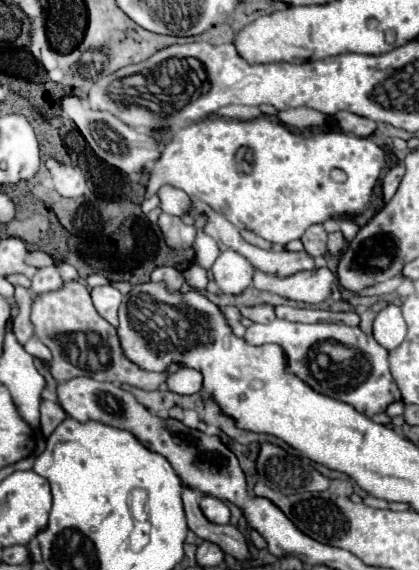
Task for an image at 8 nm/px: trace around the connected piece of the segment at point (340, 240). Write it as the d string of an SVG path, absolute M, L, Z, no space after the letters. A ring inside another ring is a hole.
M332 232L328 236L328 252L330 252L330 256L338 258L342 254L342 250L344 250L344 236L342 236L342 232Z

